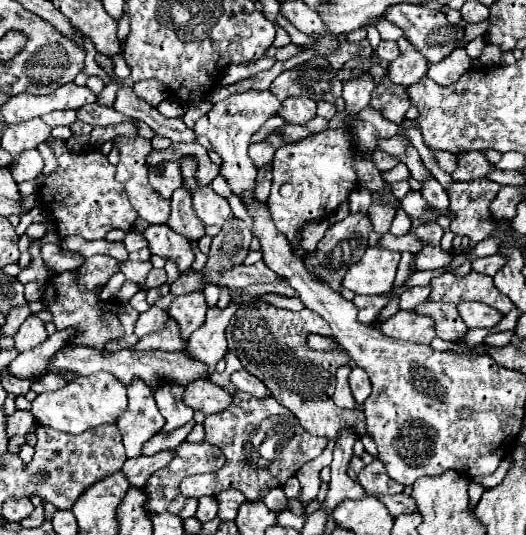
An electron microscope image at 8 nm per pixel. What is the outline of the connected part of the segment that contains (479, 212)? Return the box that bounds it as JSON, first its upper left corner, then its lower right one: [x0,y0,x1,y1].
[426,179,500,253]

